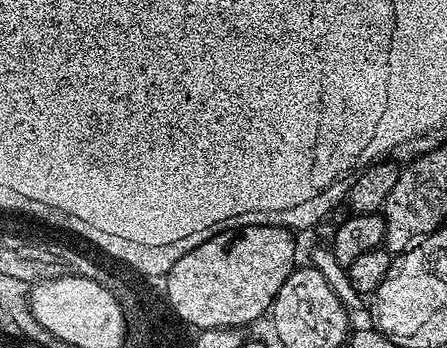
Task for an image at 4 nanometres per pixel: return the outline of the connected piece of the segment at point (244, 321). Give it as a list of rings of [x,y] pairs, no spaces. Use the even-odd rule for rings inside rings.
[[[239,225],[236,229],[227,229],[218,235],[214,235],[210,239],[206,239],[206,243],[202,243],[198,247],[194,247],[194,251],[186,251],[186,255],[182,255],[182,259],[178,259],[178,263],[174,263],[174,267],[170,267],[170,271],[163,278],[164,293],[168,296],[168,305],[185,321],[188,325],[193,325],[193,330],[201,329],[234,329],[237,327],[248,327],[251,321],[256,321],[260,316],[267,314],[272,308],[272,301],[278,295],[278,291],[282,287],[282,283],[286,283],[288,276],[292,274],[293,269],[297,268],[296,261],[296,241],[293,230],[283,229],[277,225]]]

